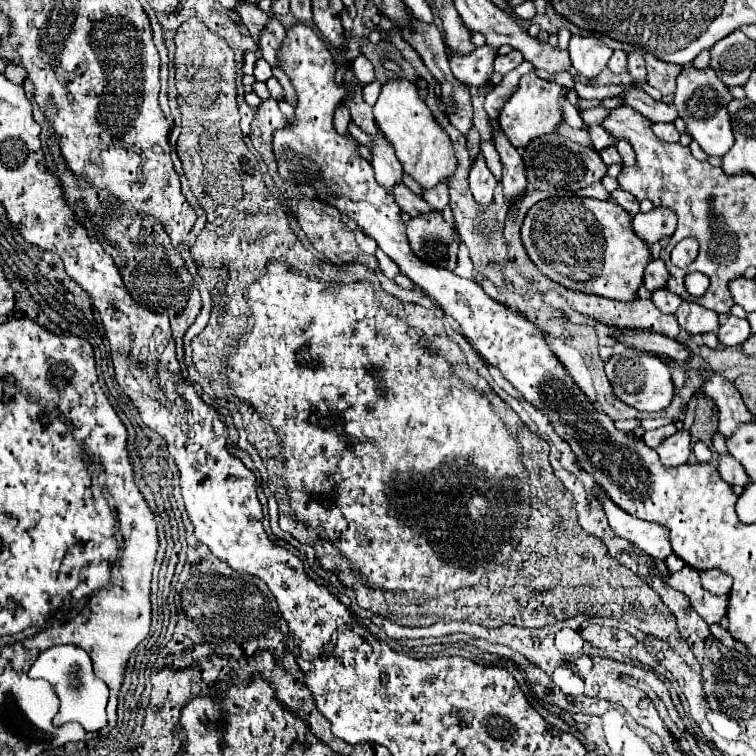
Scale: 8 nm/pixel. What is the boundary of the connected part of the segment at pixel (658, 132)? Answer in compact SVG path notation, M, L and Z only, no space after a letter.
M654 123L652 131L656 137L660 137L662 141L668 141L668 143L676 143L680 139L680 133L676 131L674 123Z

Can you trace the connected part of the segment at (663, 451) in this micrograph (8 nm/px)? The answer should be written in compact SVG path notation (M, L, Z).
M700 389L696 390L690 401L687 403L687 412L684 422L684 428L678 433L674 433L672 437L668 437L666 441L662 441L658 445L658 455L660 455L660 461L662 465L666 467L678 467L682 463L688 461L690 457L690 435L689 430L694 422L695 406L698 401Z

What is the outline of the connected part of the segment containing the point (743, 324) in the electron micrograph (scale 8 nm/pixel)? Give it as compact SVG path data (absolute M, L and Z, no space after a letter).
M728 315L726 323L720 327L718 331L718 339L722 345L730 347L730 345L740 345L744 343L748 337L750 337L750 325L746 319L740 319L740 317L734 317L734 315Z

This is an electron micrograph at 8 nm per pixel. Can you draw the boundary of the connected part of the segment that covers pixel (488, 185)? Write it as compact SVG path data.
M478 155L478 159L472 163L470 169L470 191L474 195L474 199L482 205L492 203L494 199L494 189L496 189L498 181L496 177L490 173L490 169L486 167L486 161L482 155Z

